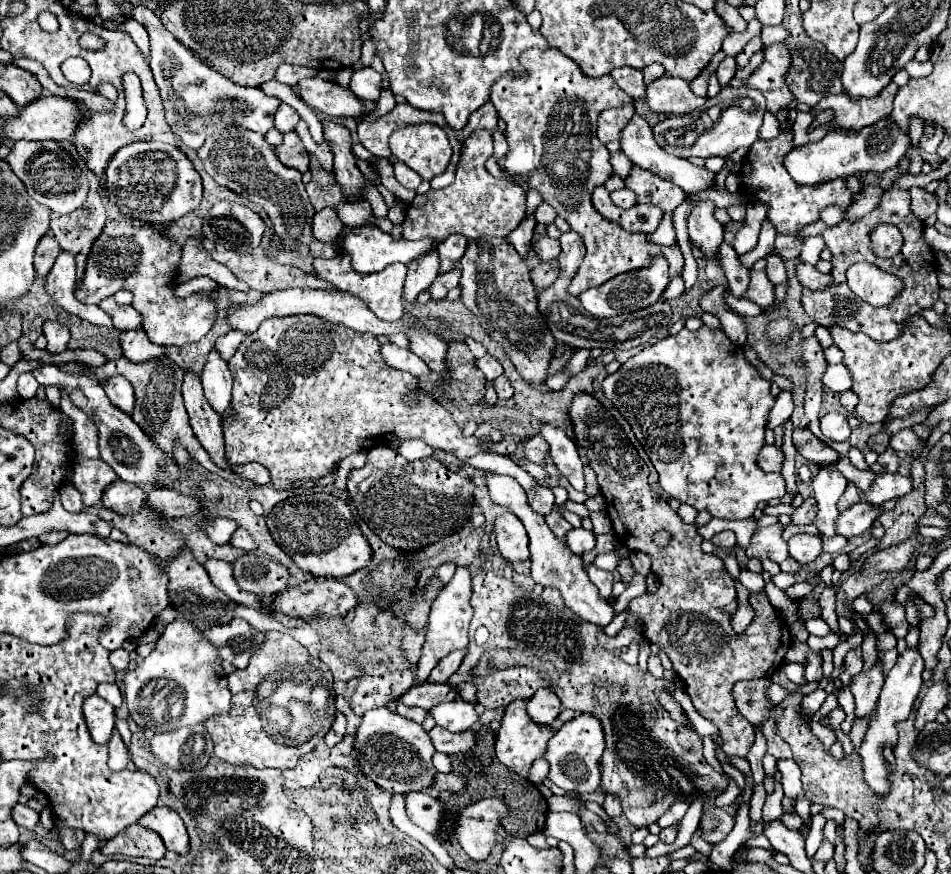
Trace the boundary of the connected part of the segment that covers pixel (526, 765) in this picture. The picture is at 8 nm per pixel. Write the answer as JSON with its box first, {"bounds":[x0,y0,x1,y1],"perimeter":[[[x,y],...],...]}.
{"bounds":[496,700,556,778],"perimeter":[[[514,700],[504,708],[504,716],[500,720],[500,730],[496,734],[496,756],[502,764],[506,764],[510,770],[518,772],[520,776],[528,778],[528,770],[536,758],[542,758],[544,748],[552,734],[556,732],[554,726],[538,726],[528,718],[526,712],[526,702],[524,700]]]}

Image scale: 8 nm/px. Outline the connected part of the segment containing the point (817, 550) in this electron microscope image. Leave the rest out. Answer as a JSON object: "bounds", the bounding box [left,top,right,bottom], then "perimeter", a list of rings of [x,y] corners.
{"bounds":[788,534,822,564],"perimeter":[[[796,534],[788,540],[790,556],[800,564],[810,564],[822,554],[822,540],[812,534]]]}

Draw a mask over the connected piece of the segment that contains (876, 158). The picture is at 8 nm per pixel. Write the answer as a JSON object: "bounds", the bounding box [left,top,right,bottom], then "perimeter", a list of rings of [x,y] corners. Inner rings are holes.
{"bounds":[784,118,910,184],"perimeter":[[[890,118],[880,124],[862,128],[860,132],[828,132],[818,142],[792,148],[784,156],[784,168],[798,184],[820,184],[834,178],[848,178],[854,172],[884,172],[894,168],[900,158],[908,152],[910,138],[900,136],[900,128],[892,128]]]}

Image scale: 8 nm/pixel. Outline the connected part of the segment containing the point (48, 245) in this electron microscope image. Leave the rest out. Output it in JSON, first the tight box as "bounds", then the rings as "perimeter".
{"bounds":[34,234,60,278],"perimeter":[[[46,234],[38,246],[36,246],[36,256],[34,256],[34,268],[36,268],[36,274],[40,278],[44,278],[50,268],[54,266],[54,260],[58,258],[60,254],[60,246],[58,246],[58,240],[52,236],[52,234]]]}

